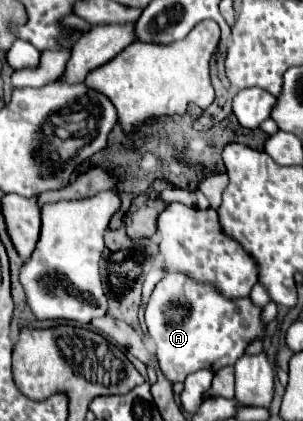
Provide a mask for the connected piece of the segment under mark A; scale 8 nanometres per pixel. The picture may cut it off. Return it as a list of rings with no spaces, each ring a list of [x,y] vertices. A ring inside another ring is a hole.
[[[182,272],[166,274],[152,290],[152,296],[146,304],[146,326],[152,340],[156,342],[156,356],[160,368],[166,374],[166,378],[170,378],[170,382],[184,382],[188,374],[202,368],[218,372],[224,366],[232,366],[246,352],[250,342],[264,340],[266,336],[266,324],[262,322],[262,308],[256,306],[248,296],[236,300],[226,298],[214,284],[198,282]]]

